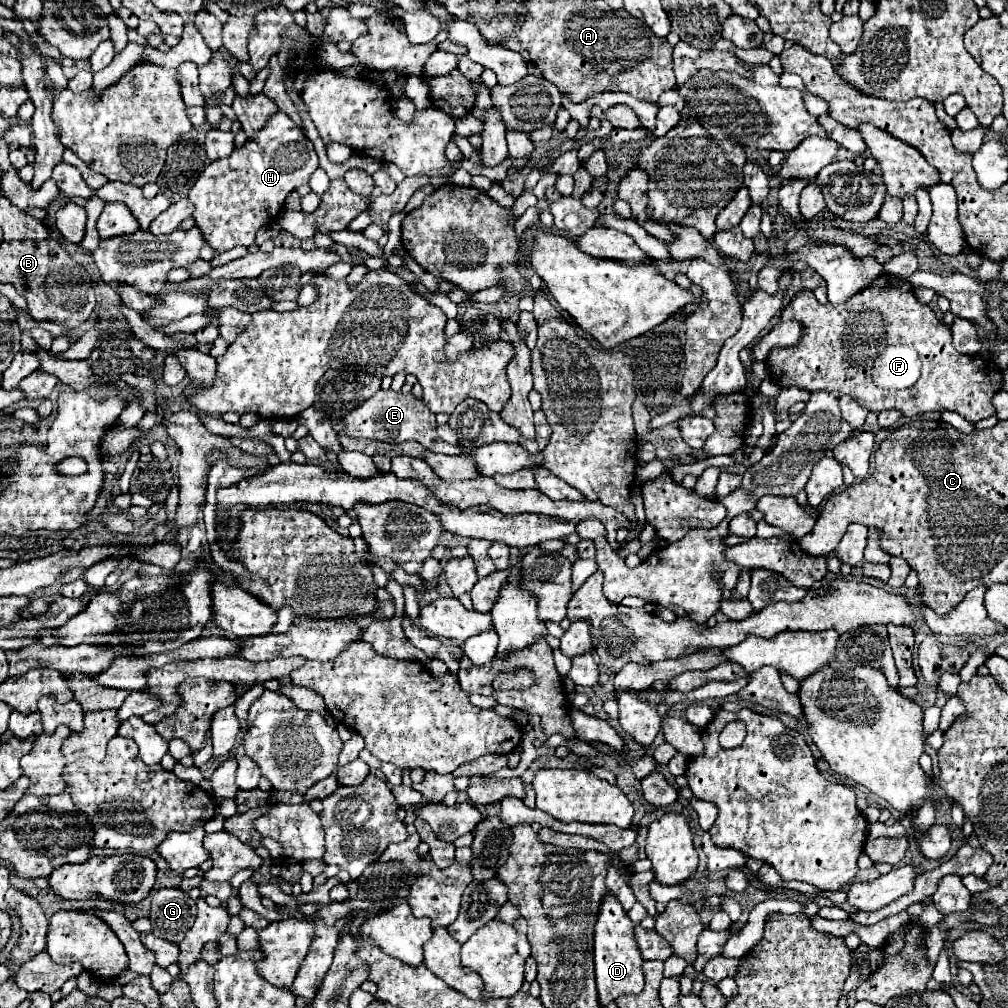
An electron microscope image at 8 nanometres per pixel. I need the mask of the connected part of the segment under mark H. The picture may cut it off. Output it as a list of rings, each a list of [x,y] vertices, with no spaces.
[[[277,110],[255,136],[249,136],[229,158],[211,162],[191,186],[187,198],[195,206],[193,216],[205,242],[217,252],[227,252],[235,246],[251,246],[261,226],[277,222],[287,194],[307,184],[317,168],[319,158],[313,144],[285,112]]]

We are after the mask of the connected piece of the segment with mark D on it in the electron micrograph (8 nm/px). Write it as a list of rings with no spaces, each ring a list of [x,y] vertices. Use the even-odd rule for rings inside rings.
[[[605,894],[601,912],[595,924],[595,980],[597,980],[599,1004],[607,1006],[609,1002],[617,1000],[623,994],[643,992],[645,978],[643,978],[641,964],[643,964],[643,958],[633,938],[633,922],[629,920],[619,900],[615,900],[613,894]]]

